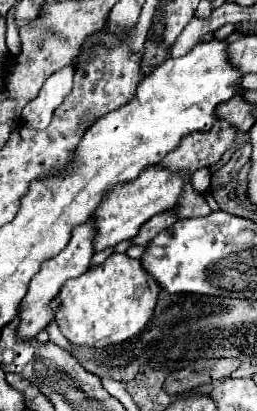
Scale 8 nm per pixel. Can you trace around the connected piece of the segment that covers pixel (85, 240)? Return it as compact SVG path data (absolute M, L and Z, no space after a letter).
M87 220L85 224L77 226L73 230L73 236L69 240L69 244L53 258L45 260L41 264L41 270L33 276L31 284L29 284L29 292L21 302L21 310L19 310L19 326L17 326L17 334L23 340L33 340L41 330L45 330L53 320L55 320L55 312L51 310L51 300L59 294L59 290L63 288L63 284L69 278L77 278L83 272L89 270L89 262L93 258L93 246L91 246L91 236L95 236L95 228L93 222Z

